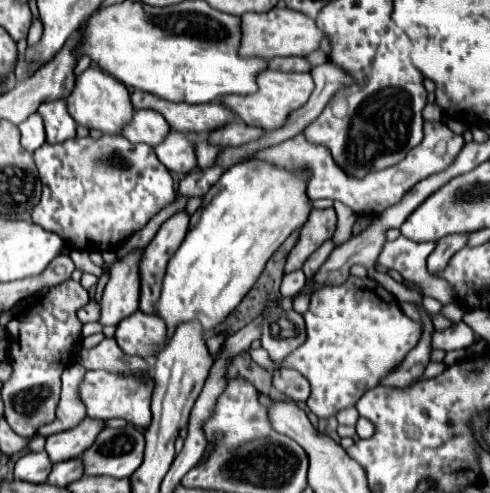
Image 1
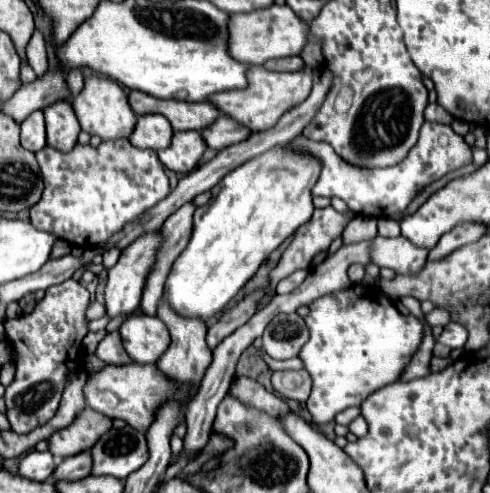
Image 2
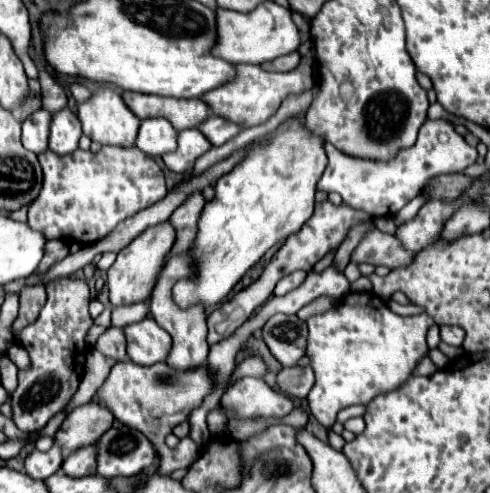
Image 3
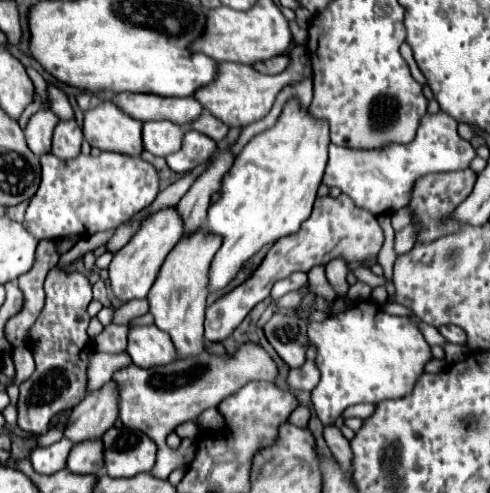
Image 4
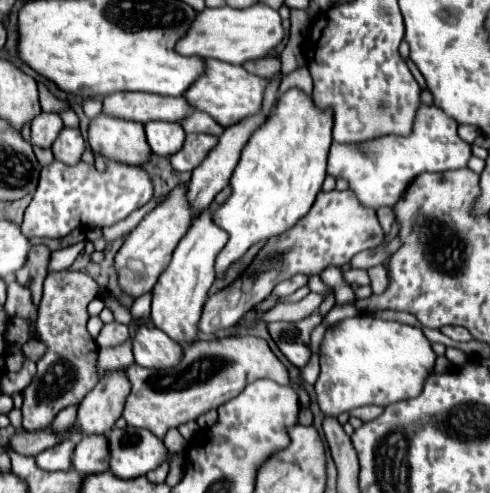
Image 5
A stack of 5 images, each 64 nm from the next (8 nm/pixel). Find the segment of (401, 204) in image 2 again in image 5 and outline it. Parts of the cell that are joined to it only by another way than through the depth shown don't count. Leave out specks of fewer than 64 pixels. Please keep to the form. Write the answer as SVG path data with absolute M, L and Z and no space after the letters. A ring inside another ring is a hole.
M422 102L416 110L416 120L408 136L380 136L380 140L368 140L364 144L334 142L328 154L328 174L346 178L364 206L394 206L418 174L446 172L468 164L472 150L470 144L458 136L456 128L458 122L444 114L438 106L428 106Z

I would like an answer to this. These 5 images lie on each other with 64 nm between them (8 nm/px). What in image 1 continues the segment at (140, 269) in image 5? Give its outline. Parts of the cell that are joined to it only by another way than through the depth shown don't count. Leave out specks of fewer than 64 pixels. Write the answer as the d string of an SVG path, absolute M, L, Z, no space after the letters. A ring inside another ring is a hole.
M144 248L128 252L124 258L114 262L108 270L110 280L104 288L102 296L102 316L100 322L104 326L118 324L126 316L138 310L140 300L140 256Z

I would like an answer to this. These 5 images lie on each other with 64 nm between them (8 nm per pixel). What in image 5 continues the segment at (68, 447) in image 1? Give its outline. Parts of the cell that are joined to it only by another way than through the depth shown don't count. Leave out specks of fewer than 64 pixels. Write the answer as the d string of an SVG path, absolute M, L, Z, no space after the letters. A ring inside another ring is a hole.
M124 368L108 370L100 382L80 402L76 426L84 434L106 434L122 416L124 400L128 398L130 384Z

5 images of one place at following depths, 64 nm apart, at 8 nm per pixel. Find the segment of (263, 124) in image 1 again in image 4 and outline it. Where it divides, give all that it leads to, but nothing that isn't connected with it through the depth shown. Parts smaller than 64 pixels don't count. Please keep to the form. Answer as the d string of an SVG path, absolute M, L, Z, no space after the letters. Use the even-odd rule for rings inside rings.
M292 44L292 48L288 50L288 58L290 58L288 68L276 76L260 74L252 66L246 66L246 64L220 62L220 76L216 76L216 80L212 80L212 84L206 84L200 92L194 92L194 96L196 100L200 100L200 104L204 104L204 110L208 110L212 116L222 120L224 124L248 126L268 114L268 110L274 104L276 94L282 90L284 84L312 76L312 64L302 44Z

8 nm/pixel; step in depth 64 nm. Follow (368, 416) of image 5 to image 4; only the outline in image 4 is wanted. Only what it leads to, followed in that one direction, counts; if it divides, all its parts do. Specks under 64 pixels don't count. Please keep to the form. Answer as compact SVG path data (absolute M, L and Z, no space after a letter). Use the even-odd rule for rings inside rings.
M360 404L360 406L350 406L342 416L344 416L344 418L352 418L352 416L356 416L356 418L366 420L368 416L372 416L374 410L376 410L374 404Z

